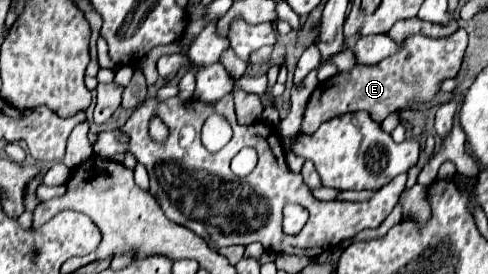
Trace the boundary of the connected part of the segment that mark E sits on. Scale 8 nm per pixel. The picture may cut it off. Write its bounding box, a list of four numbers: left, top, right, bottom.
[299,29,465,135]

